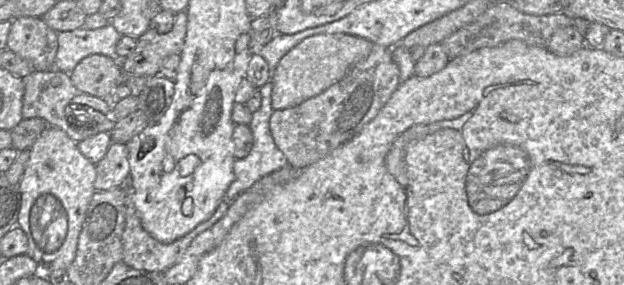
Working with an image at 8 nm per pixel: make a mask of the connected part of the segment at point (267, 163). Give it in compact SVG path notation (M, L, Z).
M271 81L258 88L258 92L261 94L261 105L257 111L252 113L252 119L249 123L249 128L253 135L253 146L249 154L242 158L236 159L233 165L234 180L228 187L225 200L232 202L241 193L249 189L255 182L262 177L271 174L277 170L280 170L288 165L288 161L282 151L275 145L270 132L270 117L273 112L271 106Z

